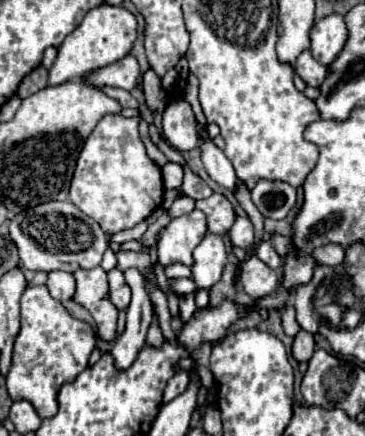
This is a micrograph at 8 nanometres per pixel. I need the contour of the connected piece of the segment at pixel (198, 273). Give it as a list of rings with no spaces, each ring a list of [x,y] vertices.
[[[206,234],[206,238],[196,246],[194,250],[194,264],[192,264],[192,278],[198,284],[198,288],[210,290],[222,276],[222,270],[226,266],[226,248],[222,242],[222,236]]]

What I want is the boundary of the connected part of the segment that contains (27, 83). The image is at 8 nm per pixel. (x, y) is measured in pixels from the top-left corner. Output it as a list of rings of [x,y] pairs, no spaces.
[[[40,64],[38,68],[34,68],[34,70],[20,82],[20,86],[18,86],[18,90],[16,90],[16,95],[24,99],[34,94],[34,92],[46,88],[46,86],[48,86],[48,70]]]

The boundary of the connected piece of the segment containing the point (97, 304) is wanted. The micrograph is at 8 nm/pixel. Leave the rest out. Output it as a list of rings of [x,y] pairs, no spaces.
[[[96,266],[92,270],[78,270],[76,276],[76,294],[74,302],[84,306],[94,322],[96,322],[96,334],[104,342],[112,342],[116,338],[116,320],[118,310],[108,300],[108,280],[102,266]]]

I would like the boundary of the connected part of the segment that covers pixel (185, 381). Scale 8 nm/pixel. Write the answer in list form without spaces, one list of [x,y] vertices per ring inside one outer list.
[[[188,370],[176,372],[176,374],[168,380],[168,386],[164,388],[164,398],[162,398],[162,402],[166,404],[166,402],[174,400],[176,396],[180,396],[180,394],[188,388],[188,384],[190,384],[190,372],[188,372]]]

